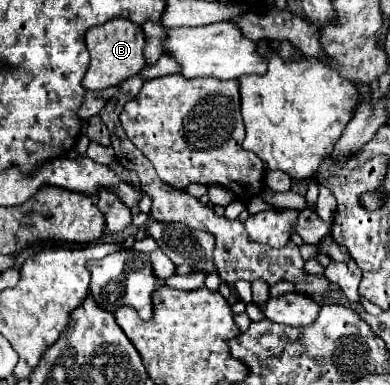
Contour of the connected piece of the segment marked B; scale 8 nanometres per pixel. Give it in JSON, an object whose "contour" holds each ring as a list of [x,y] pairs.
{"contour":[[[112,18],[106,24],[92,26],[86,32],[86,46],[90,52],[90,66],[82,80],[82,86],[86,90],[104,90],[108,86],[116,86],[122,80],[138,74],[146,66],[146,58],[144,58],[146,36],[144,30],[132,20]]]}

